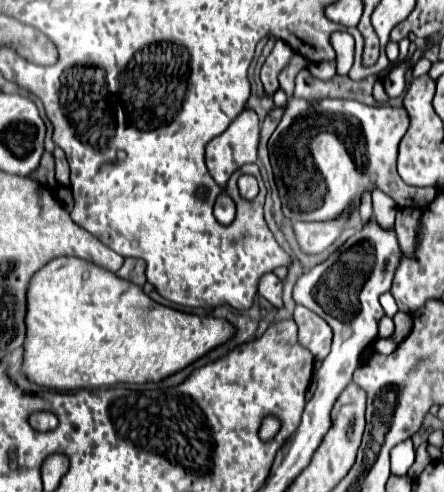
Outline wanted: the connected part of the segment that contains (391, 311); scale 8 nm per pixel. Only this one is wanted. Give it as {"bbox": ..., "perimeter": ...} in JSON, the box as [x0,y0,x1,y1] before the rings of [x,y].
{"bbox":[379,292,398,318],"perimeter":[[[385,292],[385,294],[380,297],[379,301],[386,316],[392,318],[398,312],[397,302],[395,302],[395,298],[393,298],[389,292]]]}

